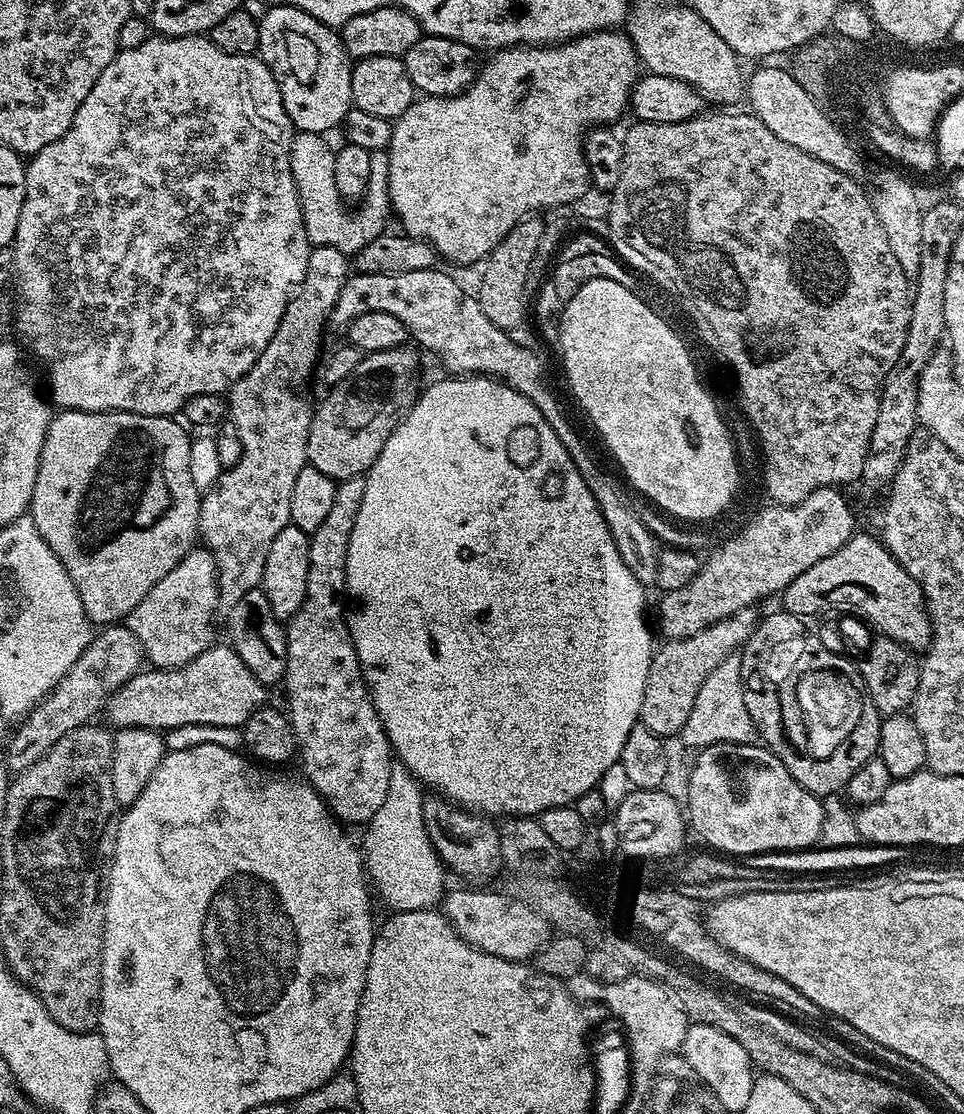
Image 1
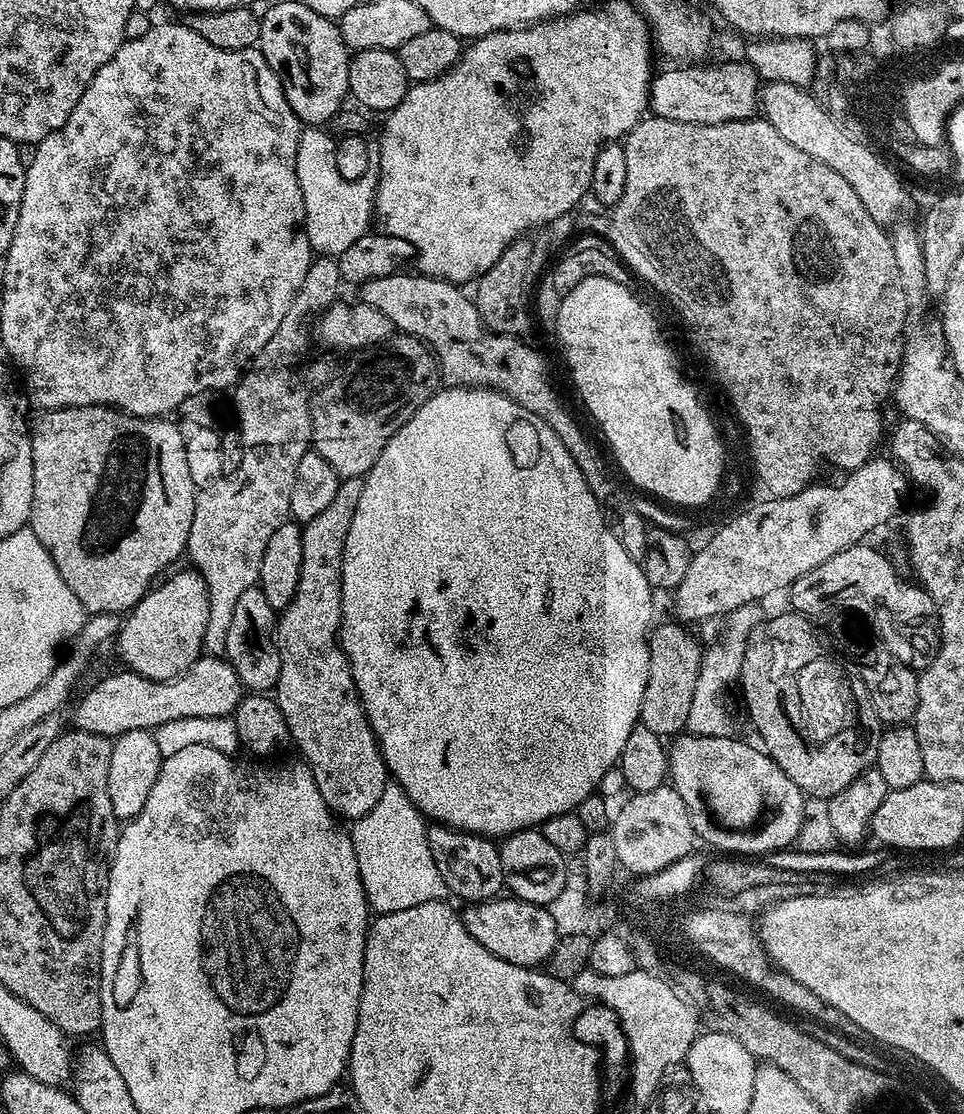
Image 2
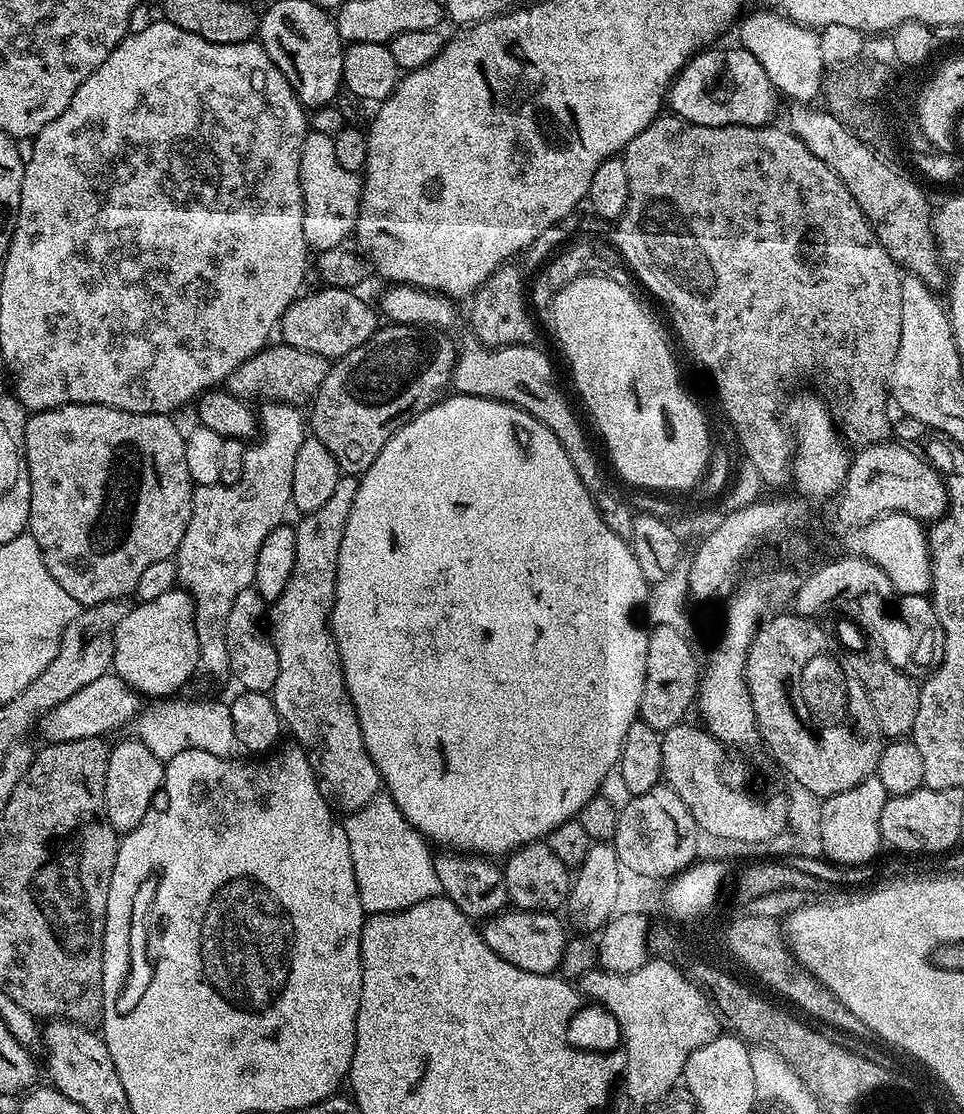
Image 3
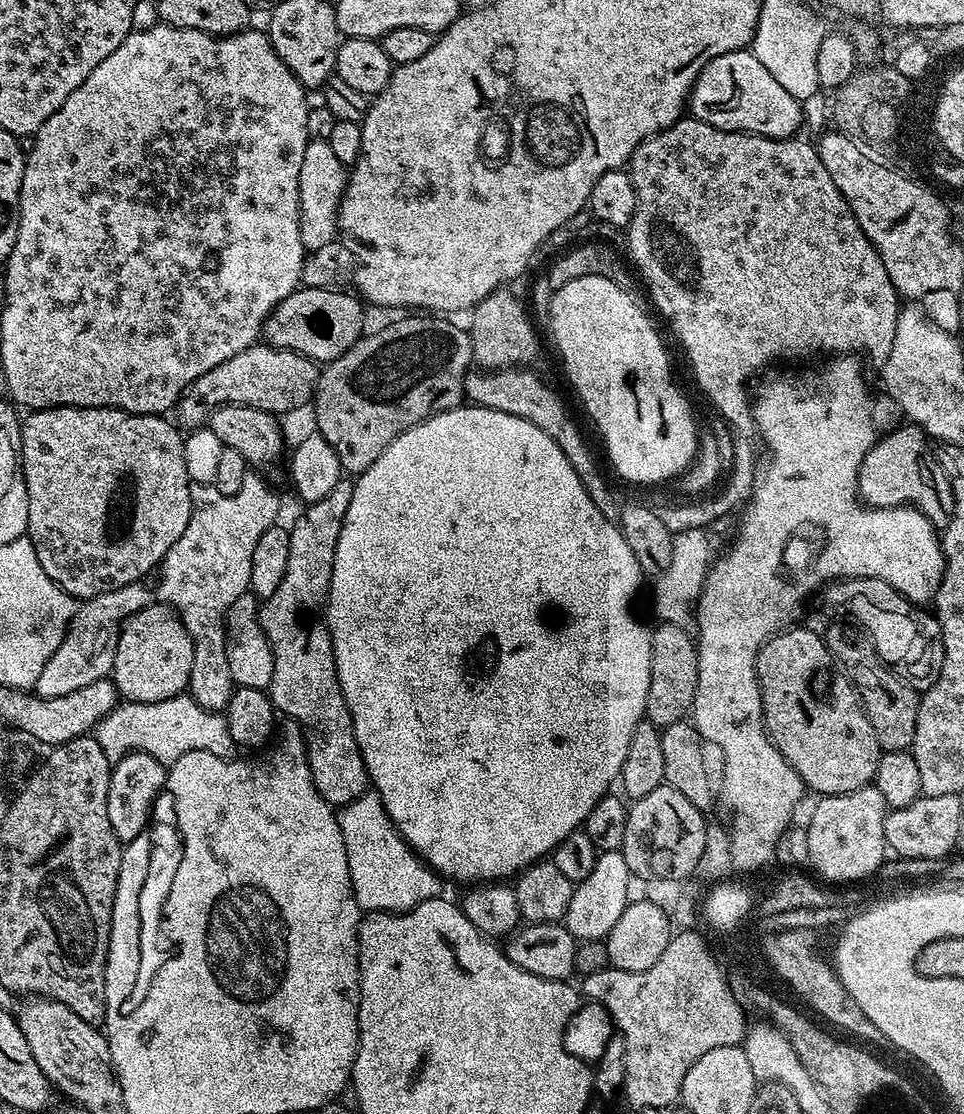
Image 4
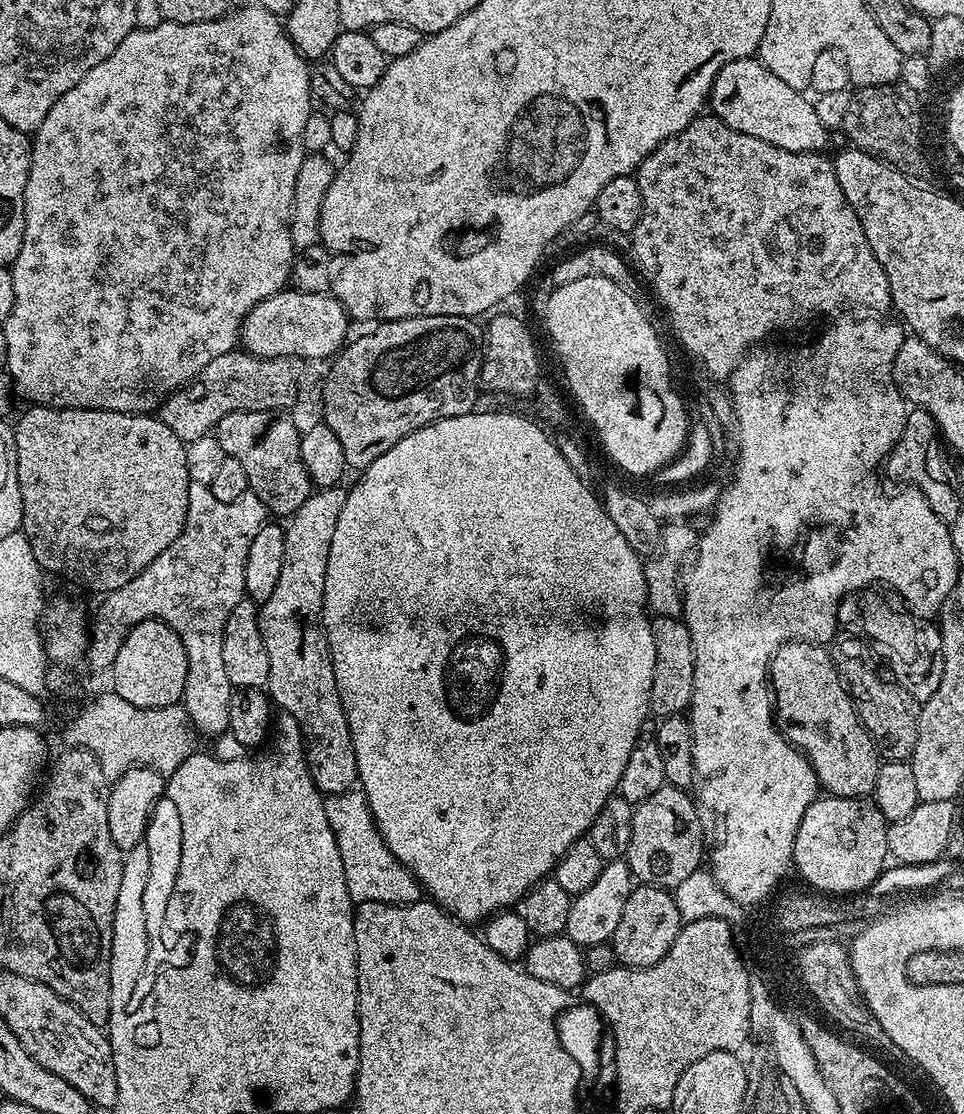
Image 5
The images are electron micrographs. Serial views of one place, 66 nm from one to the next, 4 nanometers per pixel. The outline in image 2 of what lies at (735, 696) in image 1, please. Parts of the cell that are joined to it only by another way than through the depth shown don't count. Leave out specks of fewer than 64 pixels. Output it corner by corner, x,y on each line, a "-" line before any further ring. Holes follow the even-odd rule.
761,601
738,606
737,609
721,617
718,638
701,651
698,681
695,682
693,701
690,702
686,730
689,735
718,737
731,733
732,722
725,702
722,700
726,690
739,681
742,658
745,657
746,642
753,630
768,619
770,612

